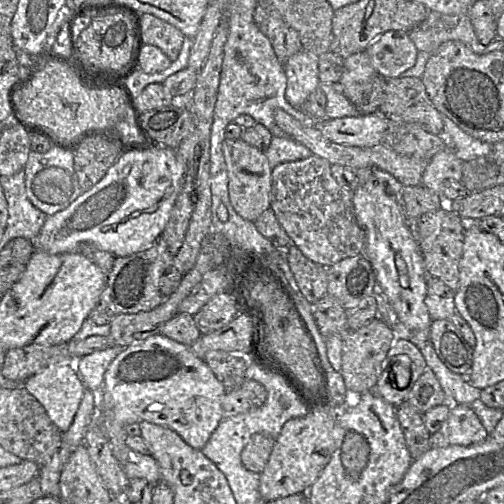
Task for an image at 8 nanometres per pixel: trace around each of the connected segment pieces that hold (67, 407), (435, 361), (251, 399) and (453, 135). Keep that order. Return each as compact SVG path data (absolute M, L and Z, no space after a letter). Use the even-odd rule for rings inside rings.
M73 363L50 366L22 382L22 387L42 404L62 432L70 428L86 390Z
M416 338L408 339L413 342L425 358L427 367L437 377L449 403L468 404L480 398L481 389L464 382L461 375L451 372L438 358L429 341L418 342Z
M246 379L237 389L228 391L223 397L223 418L230 418L260 407L266 399L266 390L258 382Z
M443 116L444 129L438 136L463 162L488 155L493 145L478 140L462 131L451 119Z

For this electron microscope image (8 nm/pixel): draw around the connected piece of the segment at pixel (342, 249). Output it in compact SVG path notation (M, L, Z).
M318 156L285 162L271 173L270 208L296 246L308 259L323 266L335 264L345 258L363 254L365 232L359 227L353 207L353 190L340 185L331 173L331 164Z

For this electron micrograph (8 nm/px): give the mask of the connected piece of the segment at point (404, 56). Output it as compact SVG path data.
M388 31L380 35L365 51L375 71L387 80L400 78L417 60L419 51L409 32Z

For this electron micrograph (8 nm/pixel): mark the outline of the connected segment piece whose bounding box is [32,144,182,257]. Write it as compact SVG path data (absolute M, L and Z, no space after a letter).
M156 144L136 148L123 151L94 187L82 193L64 210L47 217L39 235L32 241L34 251L41 250L51 255L77 252L77 246L86 242L116 257L125 257L144 251L154 244L162 235L181 191L181 170L178 167L175 149Z

